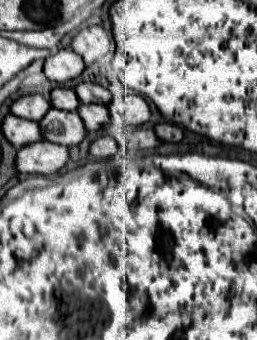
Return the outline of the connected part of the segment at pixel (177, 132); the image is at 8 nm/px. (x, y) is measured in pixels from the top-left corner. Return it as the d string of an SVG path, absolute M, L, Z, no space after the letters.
M160 122L156 124L156 134L164 140L164 142L182 142L184 140L184 130L176 124L168 124L168 122Z

